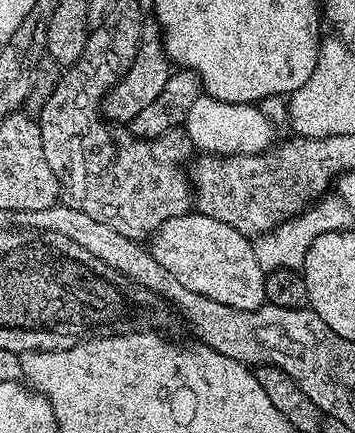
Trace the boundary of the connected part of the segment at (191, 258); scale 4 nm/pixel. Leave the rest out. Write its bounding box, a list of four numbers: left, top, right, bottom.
[150,212,265,310]

